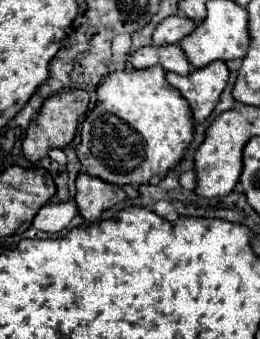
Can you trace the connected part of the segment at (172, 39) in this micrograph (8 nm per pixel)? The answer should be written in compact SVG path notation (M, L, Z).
M168 16L158 24L154 30L152 44L162 46L162 44L178 44L184 36L188 36L192 30L196 30L196 24L188 20L186 16Z

